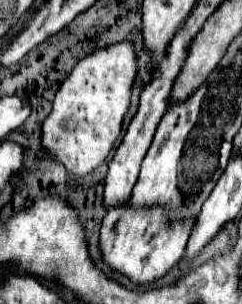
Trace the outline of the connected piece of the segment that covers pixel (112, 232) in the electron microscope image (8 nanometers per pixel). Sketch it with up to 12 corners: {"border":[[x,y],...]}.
{"border":[[109,208],[103,262],[137,286],[181,260],[191,220]]}

